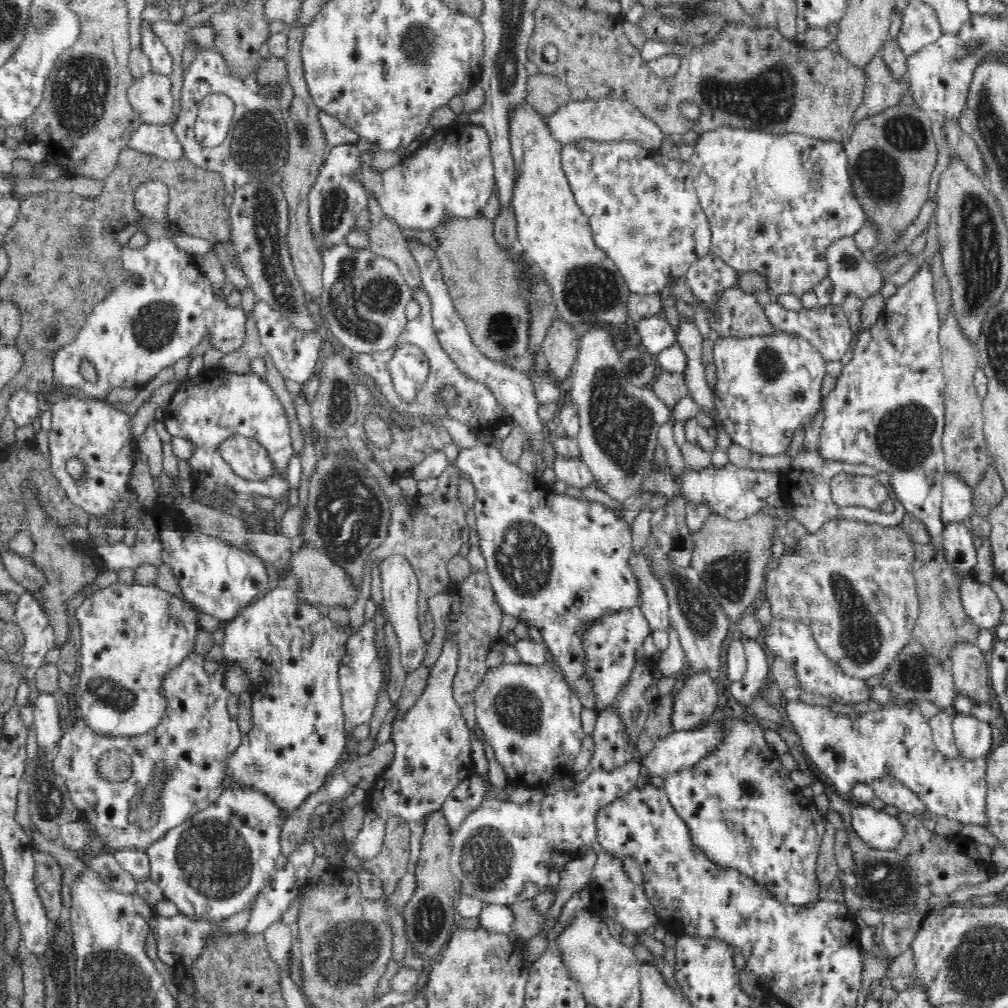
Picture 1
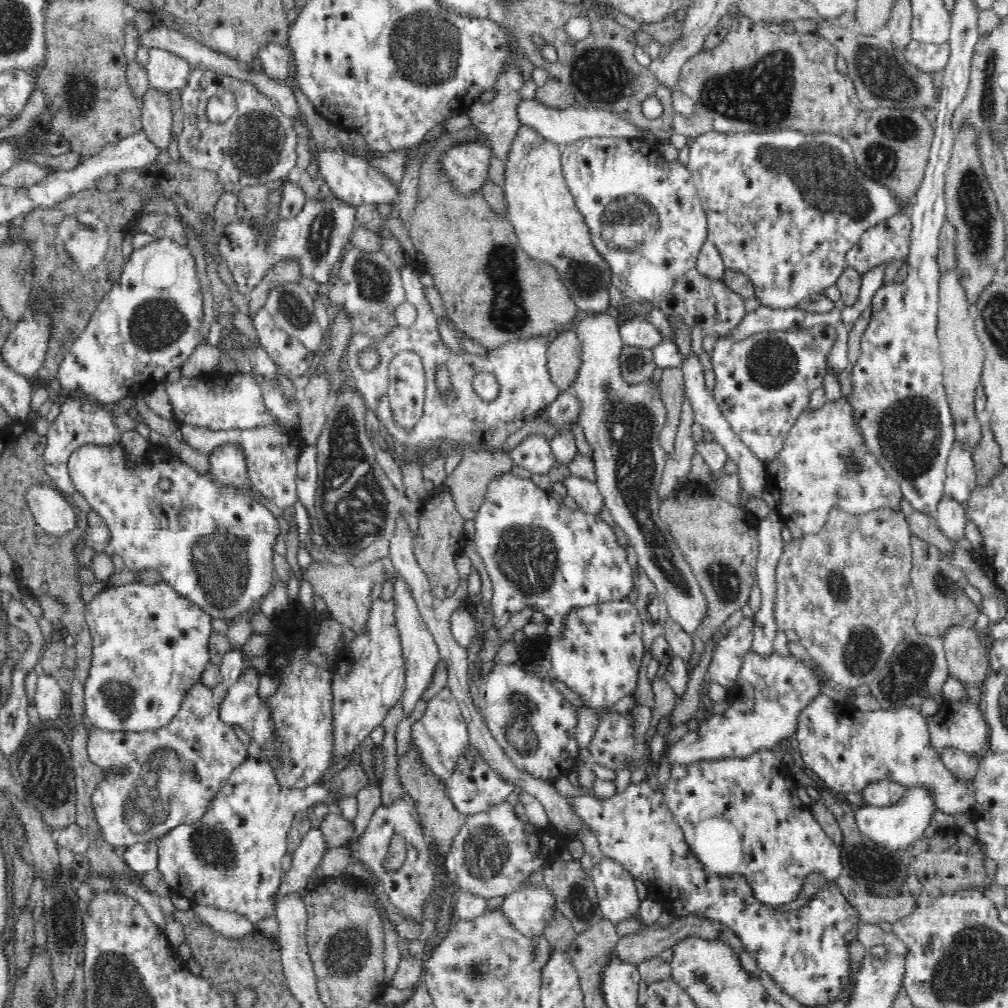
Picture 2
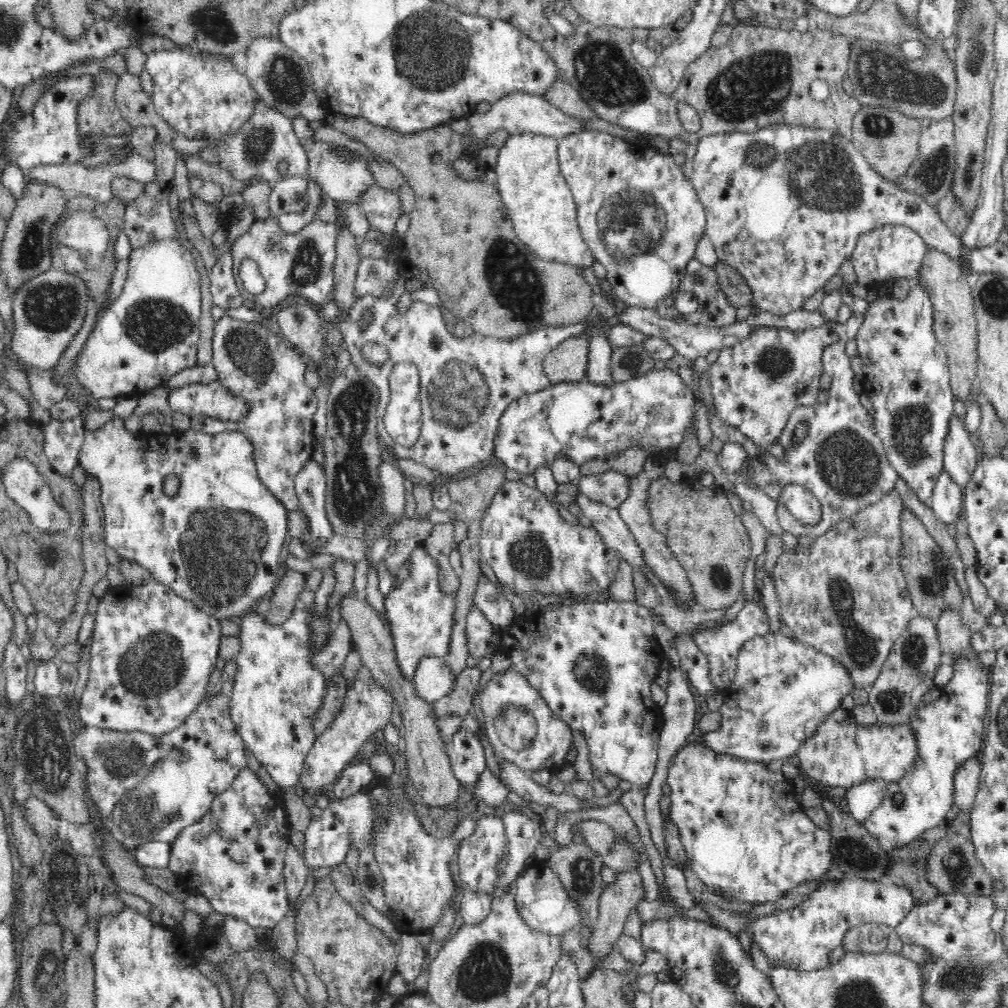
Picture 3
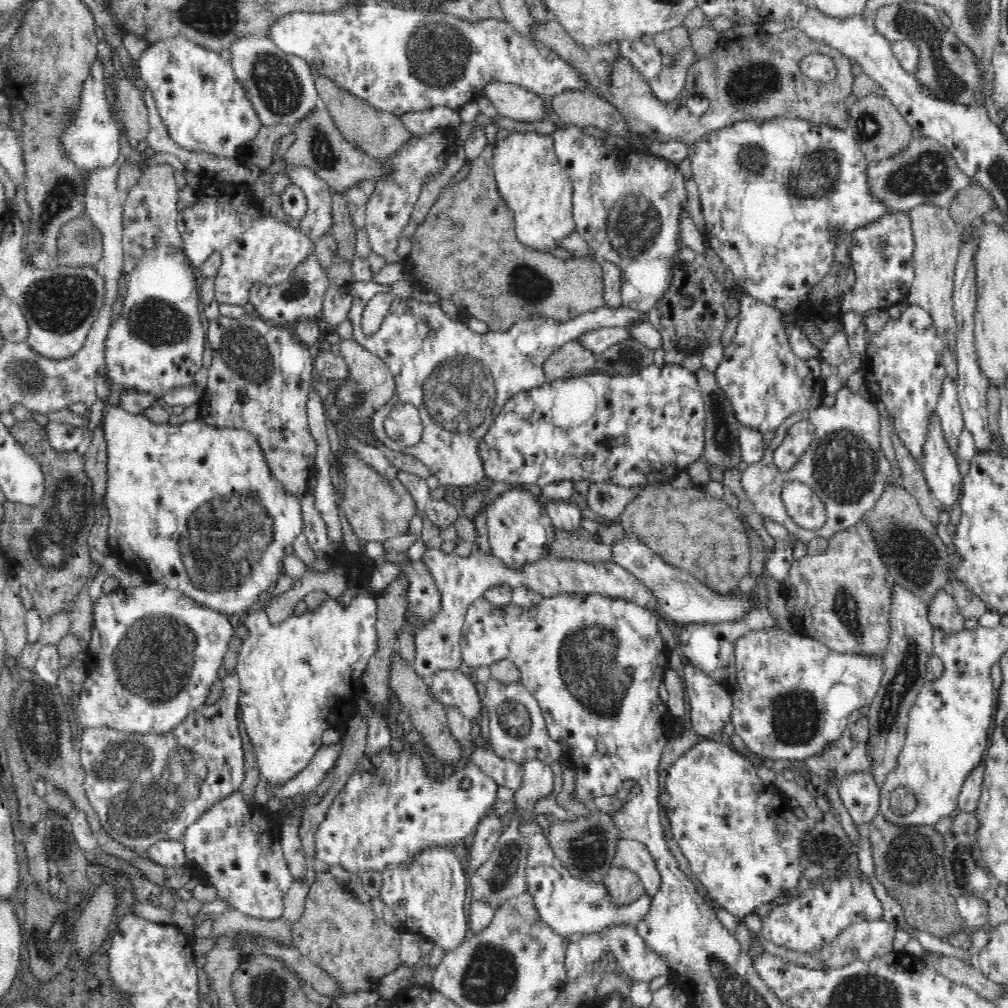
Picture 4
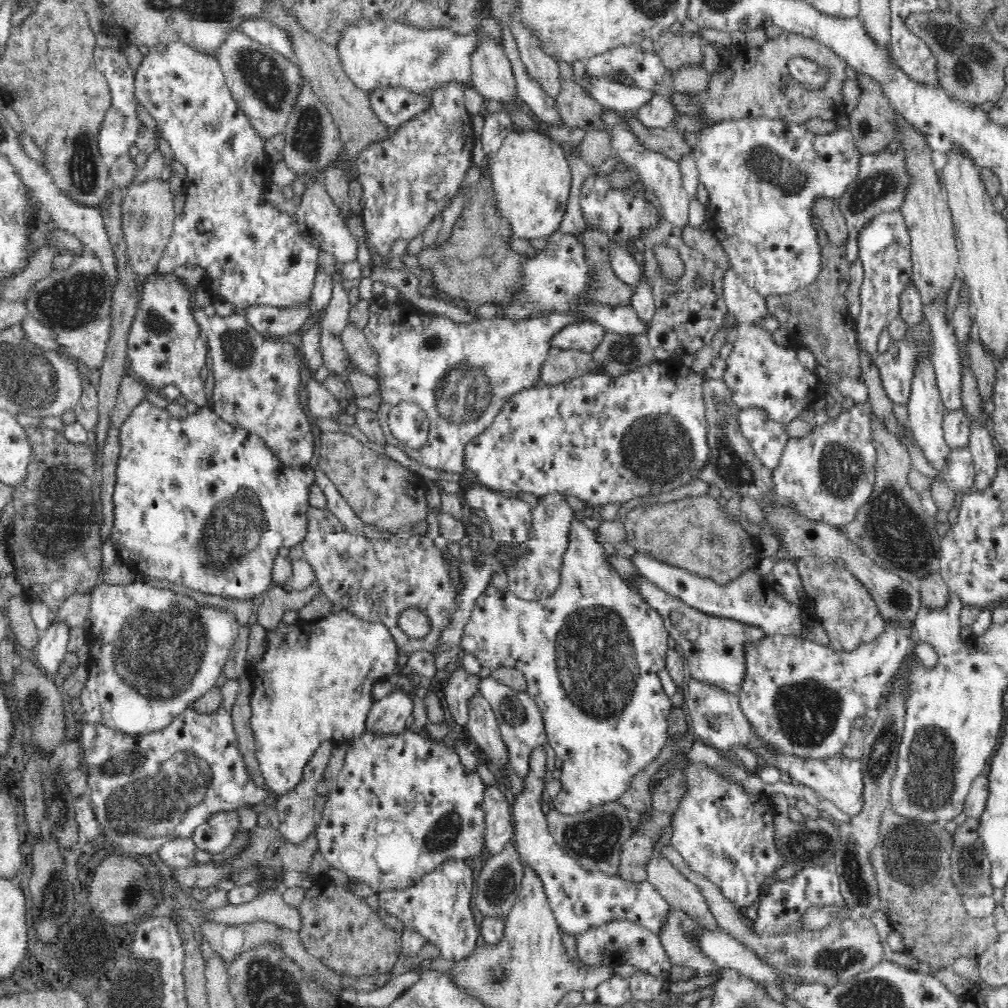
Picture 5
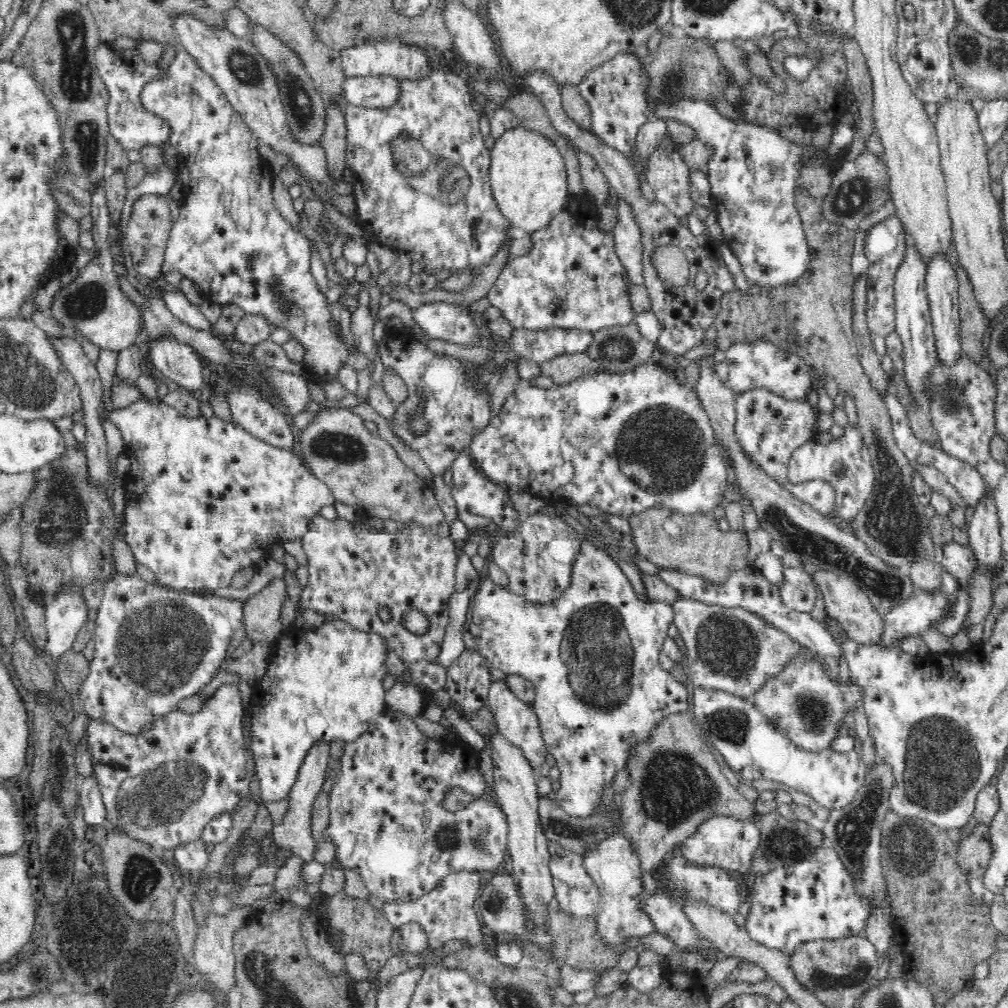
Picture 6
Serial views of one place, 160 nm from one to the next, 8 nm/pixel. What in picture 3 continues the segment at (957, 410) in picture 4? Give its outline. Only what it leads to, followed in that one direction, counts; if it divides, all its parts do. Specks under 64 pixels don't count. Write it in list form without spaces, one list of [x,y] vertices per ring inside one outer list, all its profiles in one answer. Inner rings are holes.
[[[954,414],[944,438],[944,468],[950,480],[963,489],[974,476],[978,454],[962,420]]]

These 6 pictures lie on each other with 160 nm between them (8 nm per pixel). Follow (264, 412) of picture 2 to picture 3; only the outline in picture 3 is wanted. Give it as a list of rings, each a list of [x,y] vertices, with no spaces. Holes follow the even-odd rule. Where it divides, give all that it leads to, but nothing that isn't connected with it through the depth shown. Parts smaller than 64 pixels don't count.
[[[218,380],[174,387],[168,391],[168,400],[172,409],[190,418],[202,414],[220,422],[242,422],[250,412],[250,403]]]

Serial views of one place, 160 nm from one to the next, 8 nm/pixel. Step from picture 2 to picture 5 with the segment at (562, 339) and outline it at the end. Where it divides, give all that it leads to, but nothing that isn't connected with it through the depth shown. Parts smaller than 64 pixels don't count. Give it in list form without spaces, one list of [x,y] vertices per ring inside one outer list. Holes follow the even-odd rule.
[[[552,347],[541,368],[540,384],[556,385],[594,370],[591,355],[579,350]]]

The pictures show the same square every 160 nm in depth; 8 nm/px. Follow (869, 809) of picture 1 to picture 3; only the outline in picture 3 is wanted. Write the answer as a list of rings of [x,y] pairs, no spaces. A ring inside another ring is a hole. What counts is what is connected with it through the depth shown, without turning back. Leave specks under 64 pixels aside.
[[[959,661],[952,665],[954,676],[952,680],[940,688],[941,695],[934,702],[920,706],[916,714],[912,716],[910,725],[912,733],[918,741],[918,760],[914,764],[914,770],[908,772],[902,780],[889,783],[887,798],[877,806],[863,820],[863,825],[872,836],[876,836],[882,848],[898,850],[902,846],[908,846],[914,840],[920,839],[926,830],[942,823],[946,819],[946,812],[955,803],[953,776],[957,766],[969,758],[975,758],[984,742],[984,720],[987,711],[987,694],[989,691],[988,671],[983,664]]]

